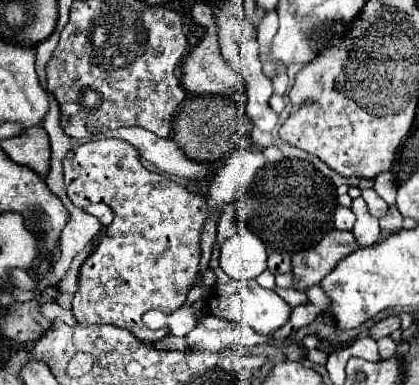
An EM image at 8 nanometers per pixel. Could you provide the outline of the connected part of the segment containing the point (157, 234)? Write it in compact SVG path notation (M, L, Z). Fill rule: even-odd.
M100 139L88 141L78 149L72 149L64 161L64 181L68 197L74 205L106 203L114 211L114 221L106 229L104 237L90 253L90 257L80 267L78 291L72 299L72 313L82 325L118 325L132 331L140 341L154 343L164 339L170 329L148 329L142 321L142 315L150 309L170 313L184 305L190 287L198 281L200 273L200 231L208 217L206 197L188 193L186 187L160 177L152 171L146 171L140 163L138 153L118 139Z

